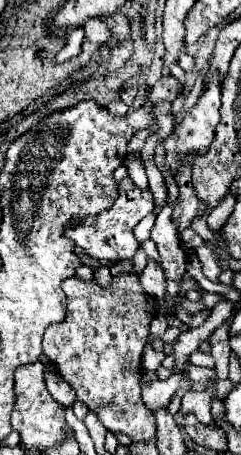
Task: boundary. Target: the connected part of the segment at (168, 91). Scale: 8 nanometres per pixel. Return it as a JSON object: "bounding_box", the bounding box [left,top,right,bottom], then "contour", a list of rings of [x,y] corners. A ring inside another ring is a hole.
{"bounding_box":[146,76,178,110],"contour":[[[170,76],[170,82],[166,82],[166,86],[162,86],[160,82],[154,84],[154,88],[152,88],[150,94],[148,94],[146,104],[154,110],[158,104],[168,102],[168,100],[174,100],[176,94],[178,94],[178,80],[174,80],[174,78]]]}

